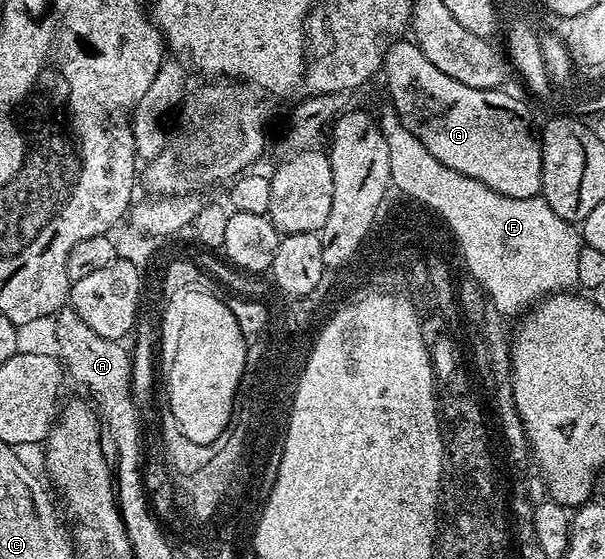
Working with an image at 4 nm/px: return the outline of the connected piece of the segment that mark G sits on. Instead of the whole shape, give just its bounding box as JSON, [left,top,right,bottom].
[382,40,542,198]

